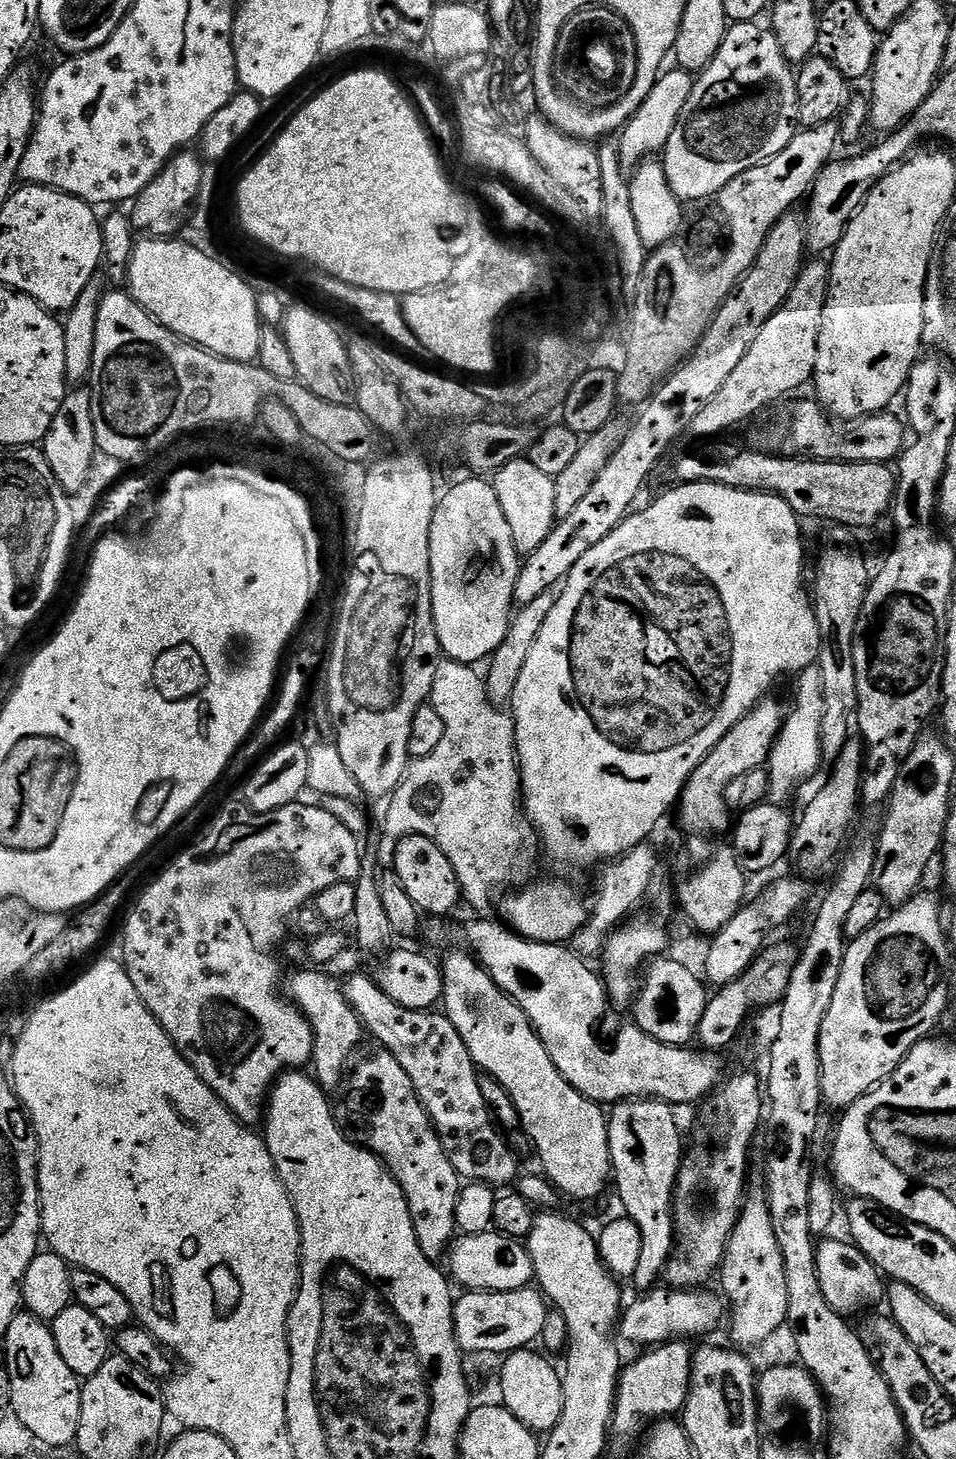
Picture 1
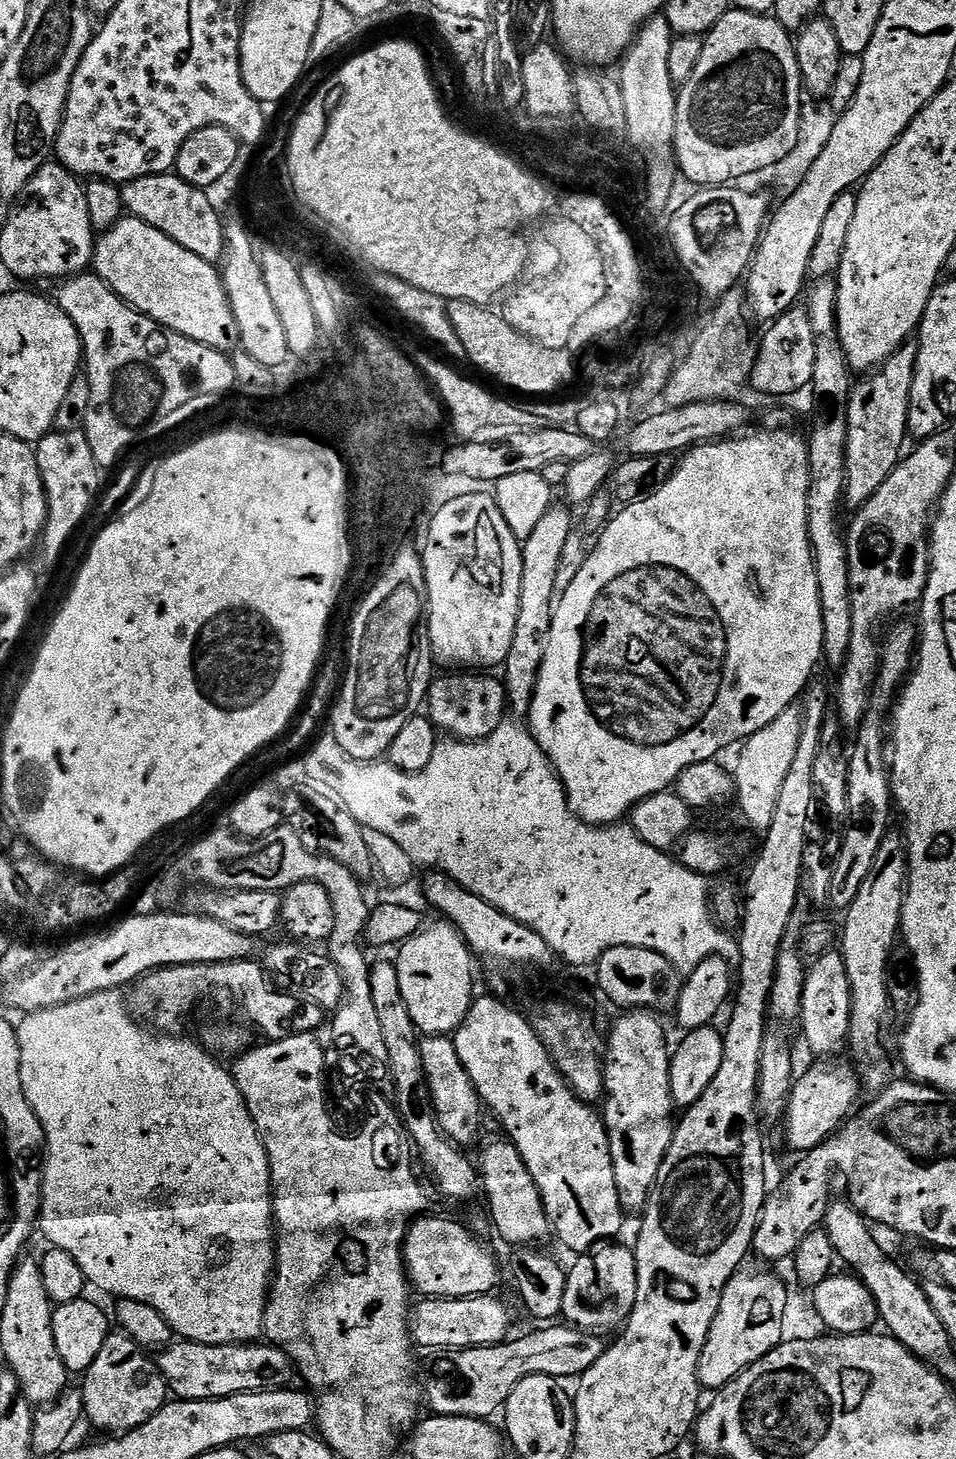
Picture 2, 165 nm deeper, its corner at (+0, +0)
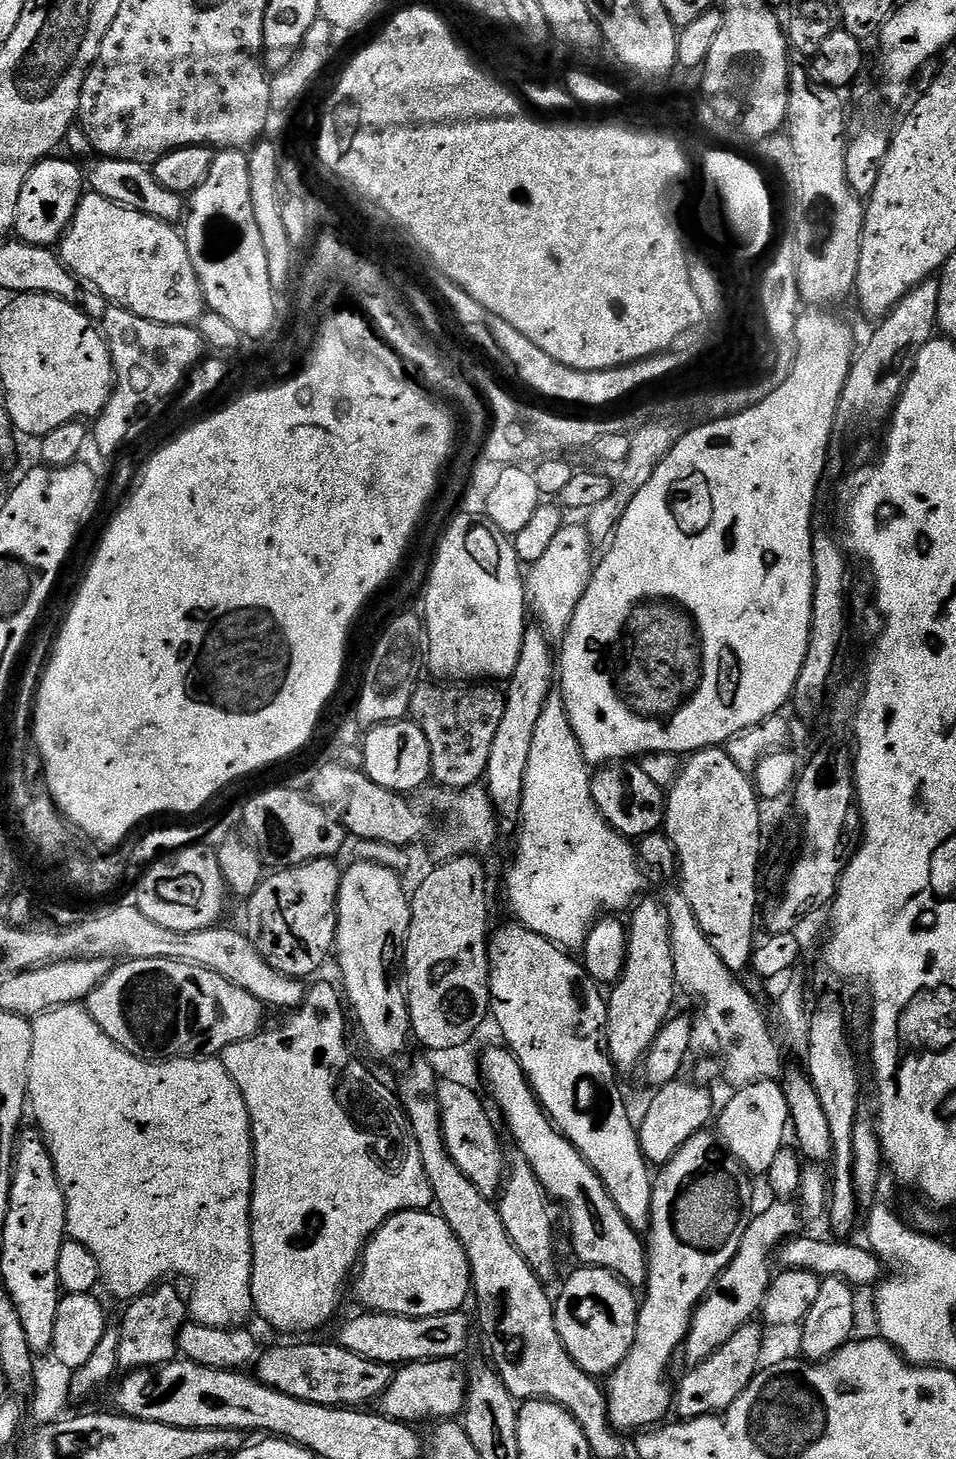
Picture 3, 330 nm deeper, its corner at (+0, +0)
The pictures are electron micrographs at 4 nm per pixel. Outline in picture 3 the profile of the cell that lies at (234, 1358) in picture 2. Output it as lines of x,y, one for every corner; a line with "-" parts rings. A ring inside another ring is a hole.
284,1344
281,1348
265,1347
261,1351
255,1365
254,1375
266,1386
278,1390
282,1394
290,1394
290,1398
305,1400
311,1404
325,1404
328,1408
350,1408
366,1406
370,1400
377,1401
379,1396
390,1386
393,1365
379,1364
370,1358
362,1358
362,1354
354,1354
346,1350
341,1344

